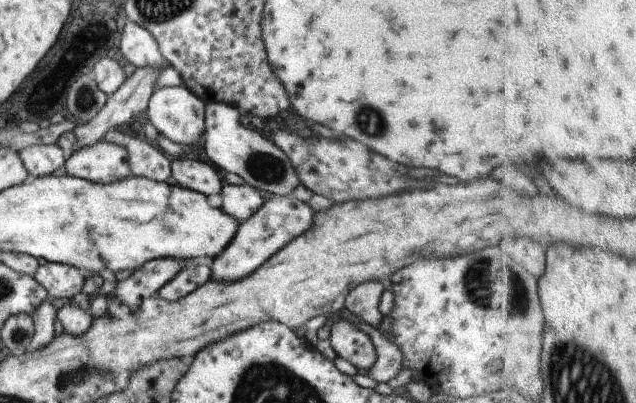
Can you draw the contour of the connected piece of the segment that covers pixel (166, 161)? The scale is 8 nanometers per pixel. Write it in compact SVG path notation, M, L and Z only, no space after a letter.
M138 137L127 138L125 149L132 176L142 176L157 182L172 182L172 161L158 146Z

